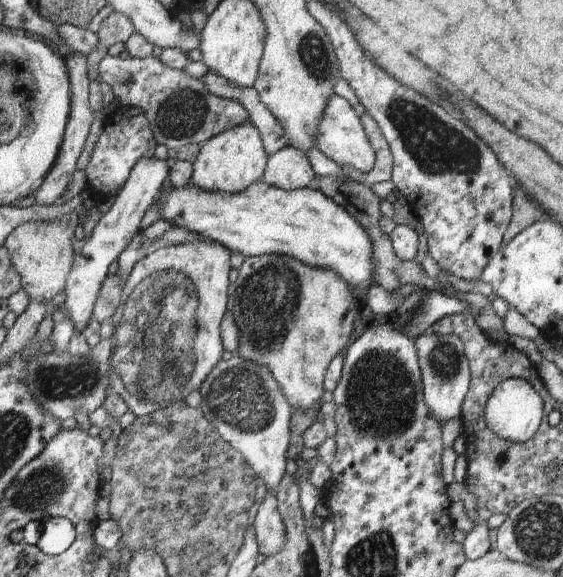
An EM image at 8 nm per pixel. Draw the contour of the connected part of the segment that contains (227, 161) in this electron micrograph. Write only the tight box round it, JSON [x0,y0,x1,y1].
[190,121,268,193]

